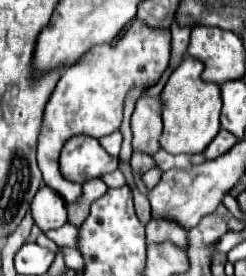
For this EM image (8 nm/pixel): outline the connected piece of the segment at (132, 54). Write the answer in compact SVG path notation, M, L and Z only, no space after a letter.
M133 21L129 29L111 45L95 45L77 63L67 67L45 107L43 127L39 135L37 161L47 187L57 191L67 203L81 197L81 185L75 185L61 177L59 151L73 135L103 137L119 129L123 121L123 103L131 89L155 85L167 69L171 55L171 35L165 29L147 27L141 21Z

